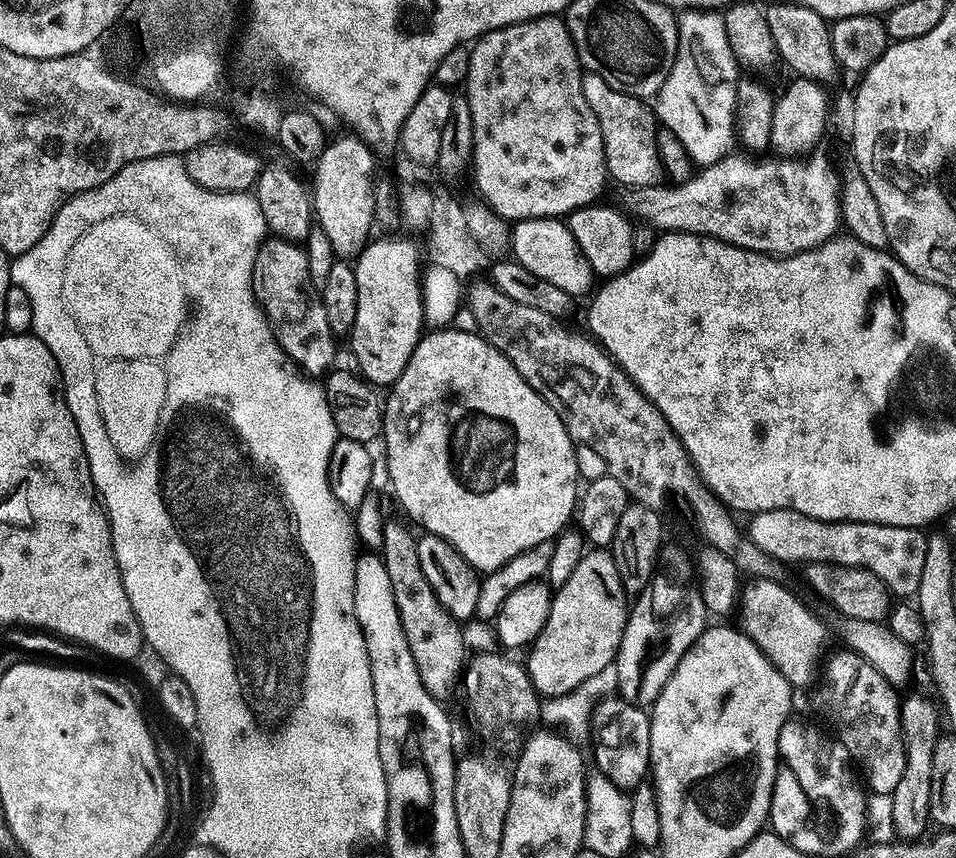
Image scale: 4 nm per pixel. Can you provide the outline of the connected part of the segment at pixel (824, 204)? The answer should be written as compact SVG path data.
M733 150L718 162L701 167L700 176L698 172L687 180L669 183L669 188L649 186L643 189L643 219L661 233L689 232L701 238L721 240L773 258L809 252L812 248L827 244L839 233L836 231L841 231L842 228L842 176L836 173L836 168L828 161L827 154L818 151L820 150L809 151L803 158L781 158L776 154L766 156L768 154L749 154L744 150Z

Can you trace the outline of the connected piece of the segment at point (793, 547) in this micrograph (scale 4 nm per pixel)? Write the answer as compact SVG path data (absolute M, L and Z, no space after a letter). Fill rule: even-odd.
M779 508L757 512L746 528L746 536L752 540L758 550L762 550L765 557L781 560L784 564L845 564L851 568L865 568L873 572L877 579L887 588L888 592L896 598L915 597L918 582L922 579L922 565L926 562L926 542L928 536L918 528L903 528L902 526L886 526L885 524L867 524L866 522L826 522L815 520L806 514L798 514L793 508Z

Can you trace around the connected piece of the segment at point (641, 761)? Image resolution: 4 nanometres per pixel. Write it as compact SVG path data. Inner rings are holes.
M609 694L596 702L592 711L590 737L592 756L596 759L599 775L614 786L631 790L645 783L650 772L649 713L641 705L626 702L619 694Z

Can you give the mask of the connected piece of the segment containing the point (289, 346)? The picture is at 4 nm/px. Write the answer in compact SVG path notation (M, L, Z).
M279 238L265 239L252 262L252 292L284 355L301 373L320 378L335 365L332 363L336 360L337 337L326 318L324 303L311 287L306 286L307 267L308 257L299 243Z

